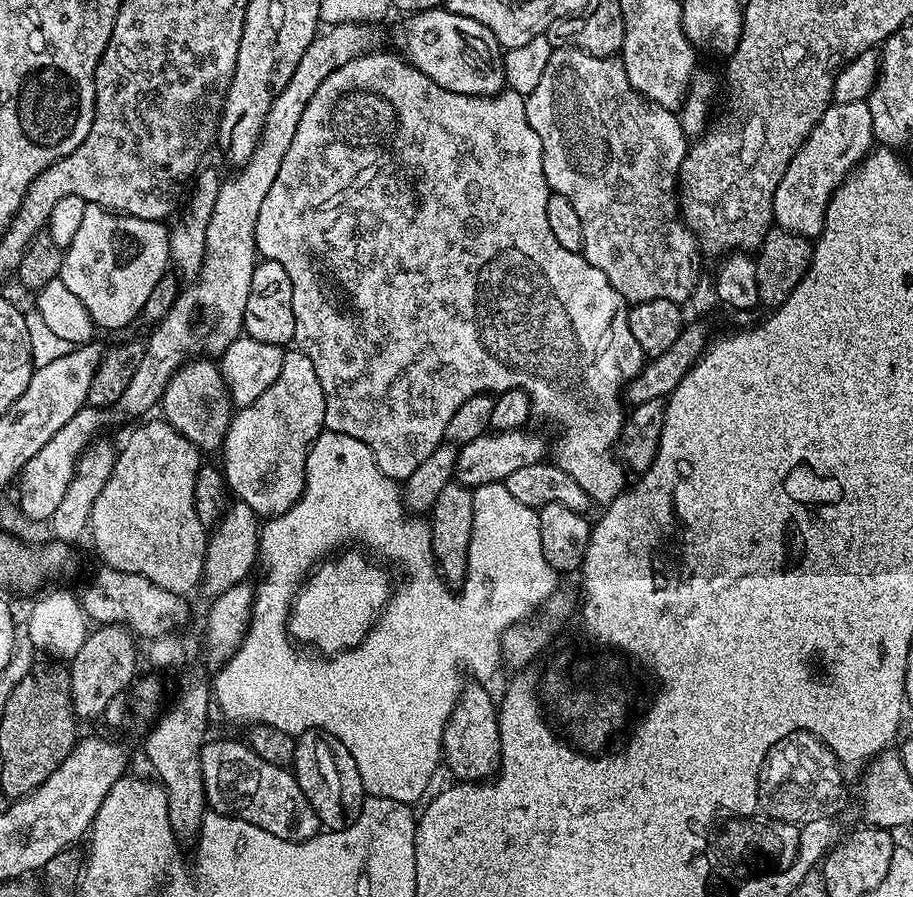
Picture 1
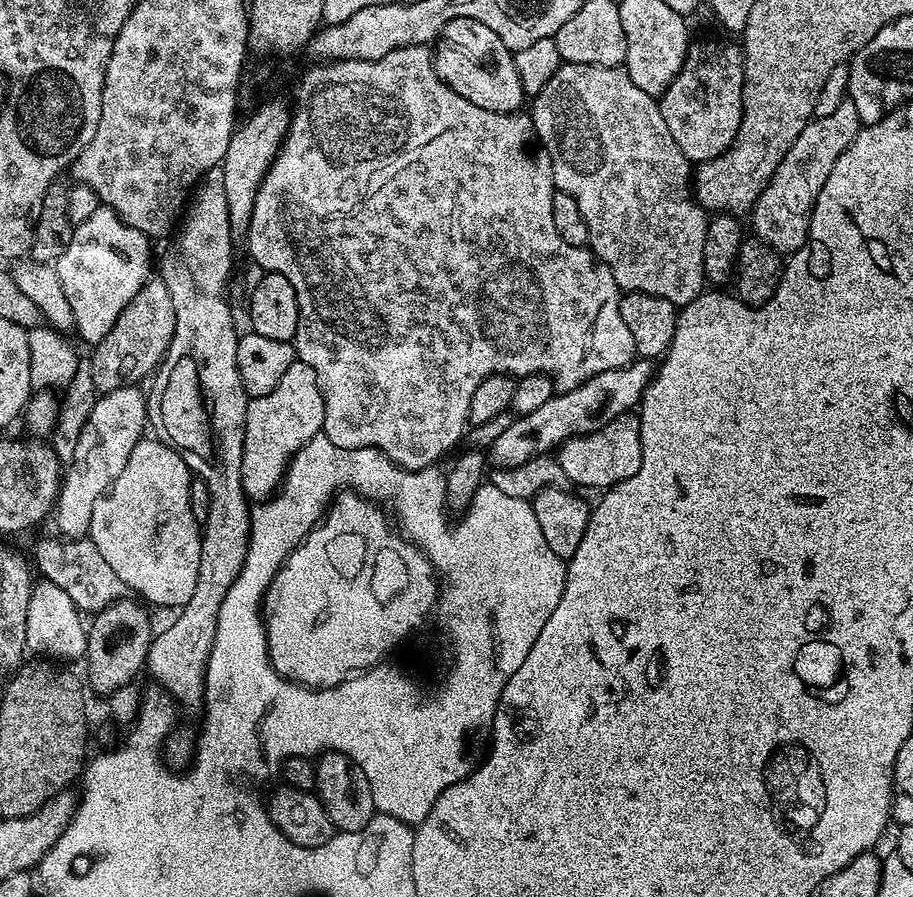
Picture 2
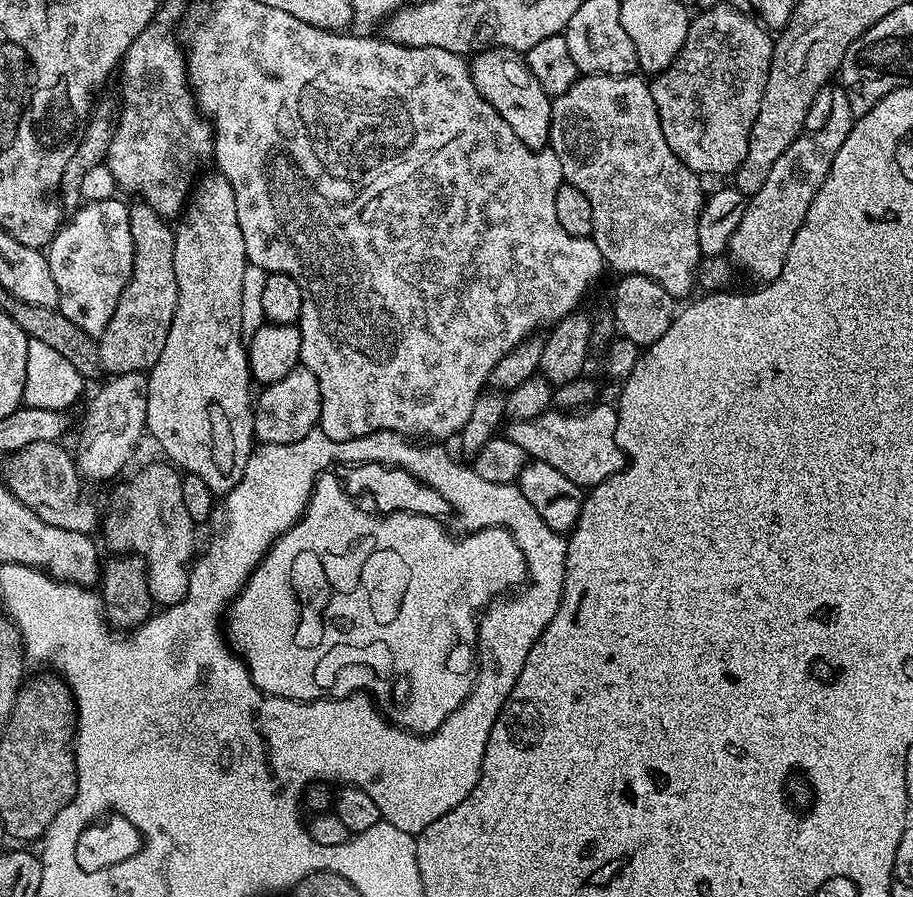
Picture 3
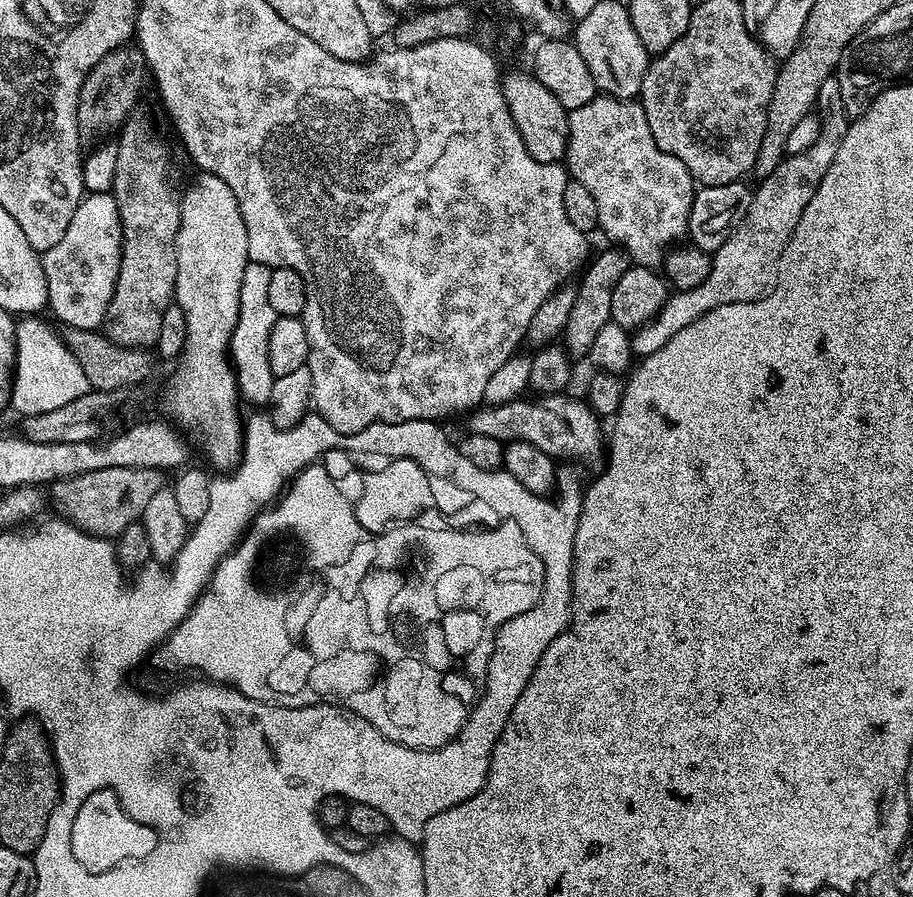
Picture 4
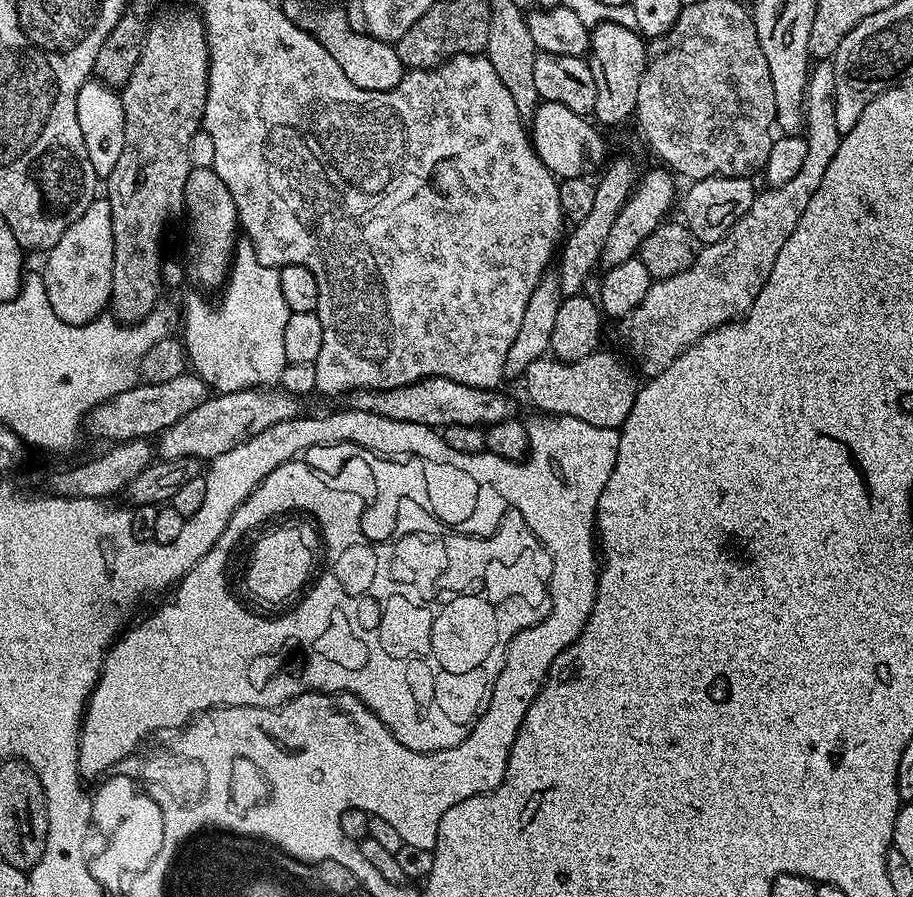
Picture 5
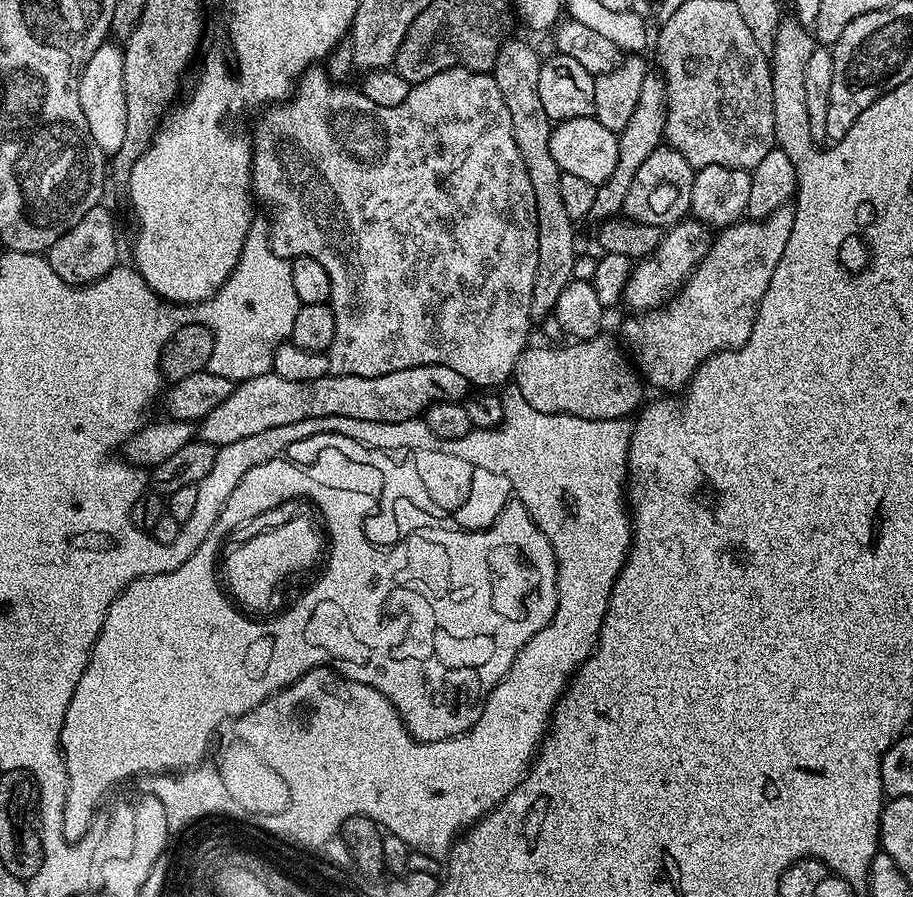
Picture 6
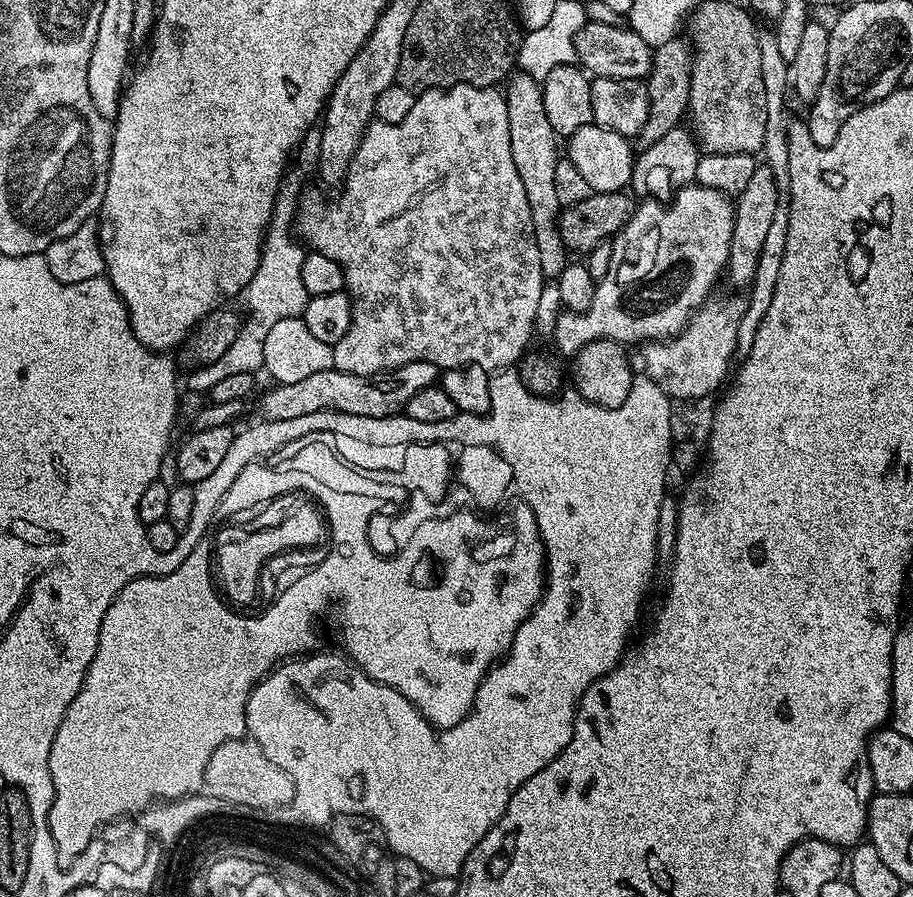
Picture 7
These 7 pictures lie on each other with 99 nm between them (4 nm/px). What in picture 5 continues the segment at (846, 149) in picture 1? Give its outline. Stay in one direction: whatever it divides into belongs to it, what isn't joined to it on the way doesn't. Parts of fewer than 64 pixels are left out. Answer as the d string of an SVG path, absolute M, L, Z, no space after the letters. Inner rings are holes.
M816 60L804 84L802 120L806 125L808 149L798 174L777 188L765 187L750 210L746 210L744 217L717 244L703 245L684 272L653 282L646 298L619 321L620 340L628 351L627 359L641 377L662 374L662 370L666 370L670 362L691 344L697 344L716 328L741 319L752 307L770 278L770 270L774 270L778 250L782 250L786 238L794 234L798 218L802 218L806 206L810 206L810 198L814 198L814 190L818 190L822 178L826 178L826 166L830 166L834 154L838 154L842 133L838 130L835 109L836 82L832 60Z

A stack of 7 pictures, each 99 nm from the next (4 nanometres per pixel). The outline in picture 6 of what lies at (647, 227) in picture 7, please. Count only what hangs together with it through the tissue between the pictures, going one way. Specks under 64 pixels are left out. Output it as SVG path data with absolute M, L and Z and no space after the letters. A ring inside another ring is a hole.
M685 218L679 224L671 225L663 233L655 252L633 267L632 277L624 287L623 303L629 304L632 307L631 311L636 314L664 307L683 288L688 277L700 265L702 258L708 252L709 243L709 229L695 218Z

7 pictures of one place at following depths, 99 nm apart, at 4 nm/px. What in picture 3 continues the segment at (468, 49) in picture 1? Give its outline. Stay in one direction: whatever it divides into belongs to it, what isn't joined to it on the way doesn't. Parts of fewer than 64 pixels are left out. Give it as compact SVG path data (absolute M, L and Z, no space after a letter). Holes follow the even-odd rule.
M488 46L471 57L470 67L478 94L482 94L482 98L486 98L494 110L498 110L506 126L510 126L510 130L522 138L526 147L543 149L548 144L550 134L553 97L548 96L542 86L538 86L538 78L530 74L525 57L508 48Z

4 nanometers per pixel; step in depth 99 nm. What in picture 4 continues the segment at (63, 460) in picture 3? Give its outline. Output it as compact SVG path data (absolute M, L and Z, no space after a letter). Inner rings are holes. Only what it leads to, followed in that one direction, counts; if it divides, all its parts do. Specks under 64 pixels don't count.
M110 466L106 470L90 470L90 474L78 474L70 478L60 479L51 485L50 496L56 499L56 508L61 517L69 524L76 525L91 536L119 538L126 526L137 523L143 517L146 506L150 506L154 496L166 487L165 473L158 468L127 468L126 466Z

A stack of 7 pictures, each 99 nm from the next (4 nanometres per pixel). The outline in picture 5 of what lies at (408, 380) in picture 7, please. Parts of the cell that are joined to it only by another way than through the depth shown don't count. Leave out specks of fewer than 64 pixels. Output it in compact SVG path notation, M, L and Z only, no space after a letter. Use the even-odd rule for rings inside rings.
M428 376L410 386L398 386L385 392L358 390L347 397L347 407L378 414L382 418L394 418L398 422L418 422L437 430L446 429L451 424L478 428L510 420L517 415L515 402L500 391L496 388L462 386L462 382L450 382L450 378ZM279 386L266 388L247 388L237 392L222 392L209 395L202 406L197 406L186 414L186 418L178 418L174 426L170 426L158 437L159 459L198 458L201 462L210 462L218 458L218 454L226 454L226 450L234 450L234 446L242 446L254 434L262 434L270 426L278 422L286 422L301 415L301 397L293 392L285 392Z

